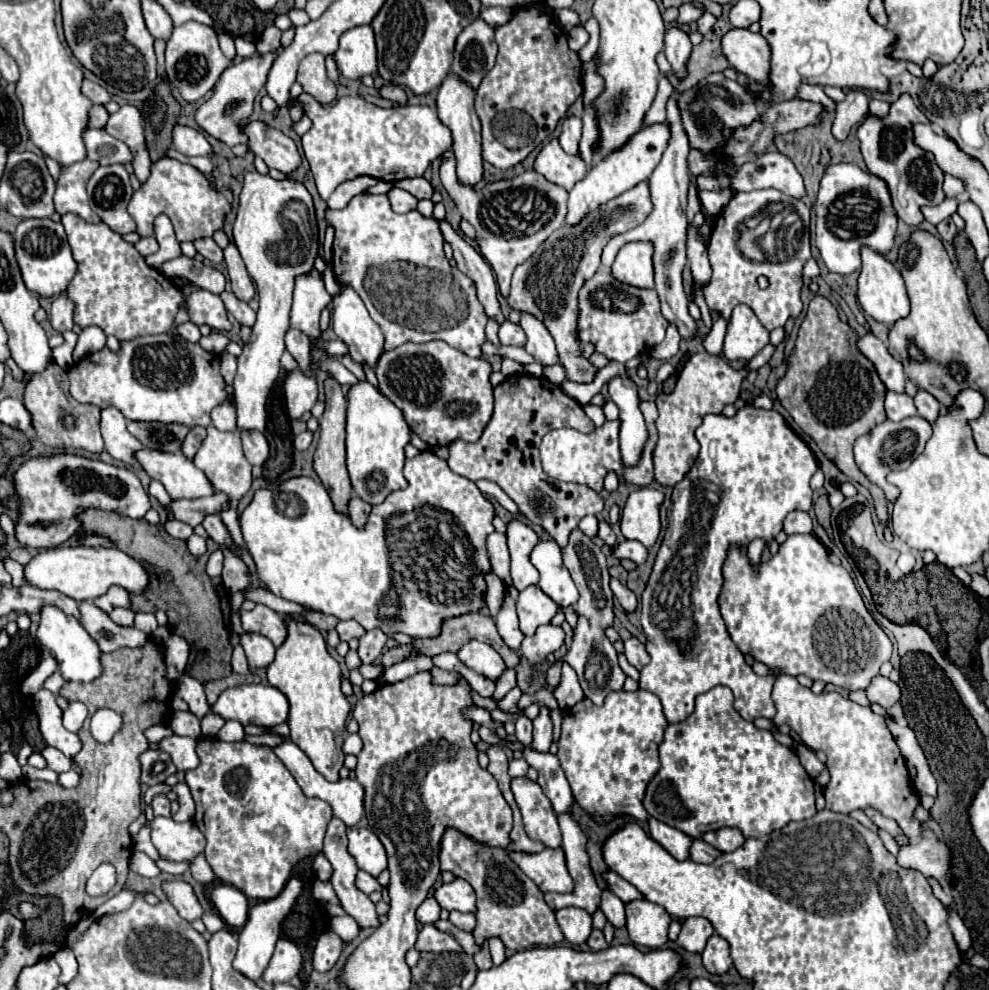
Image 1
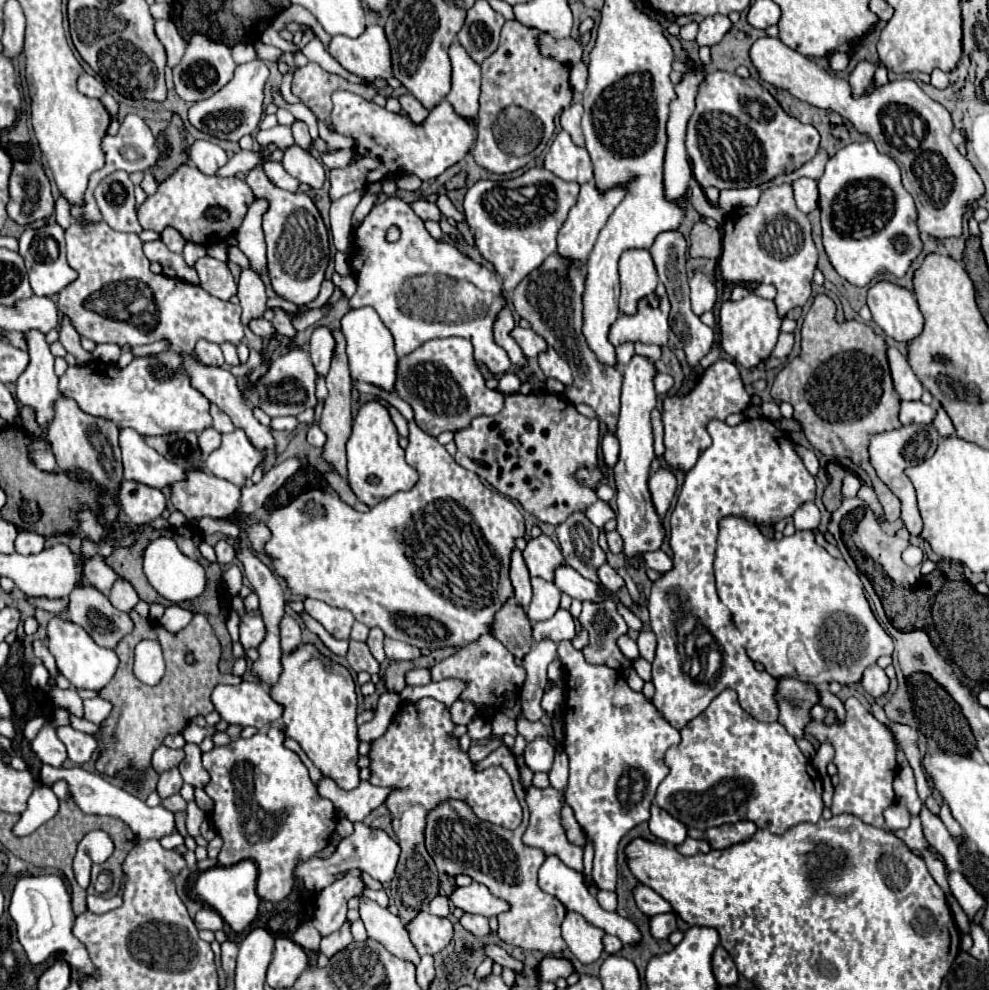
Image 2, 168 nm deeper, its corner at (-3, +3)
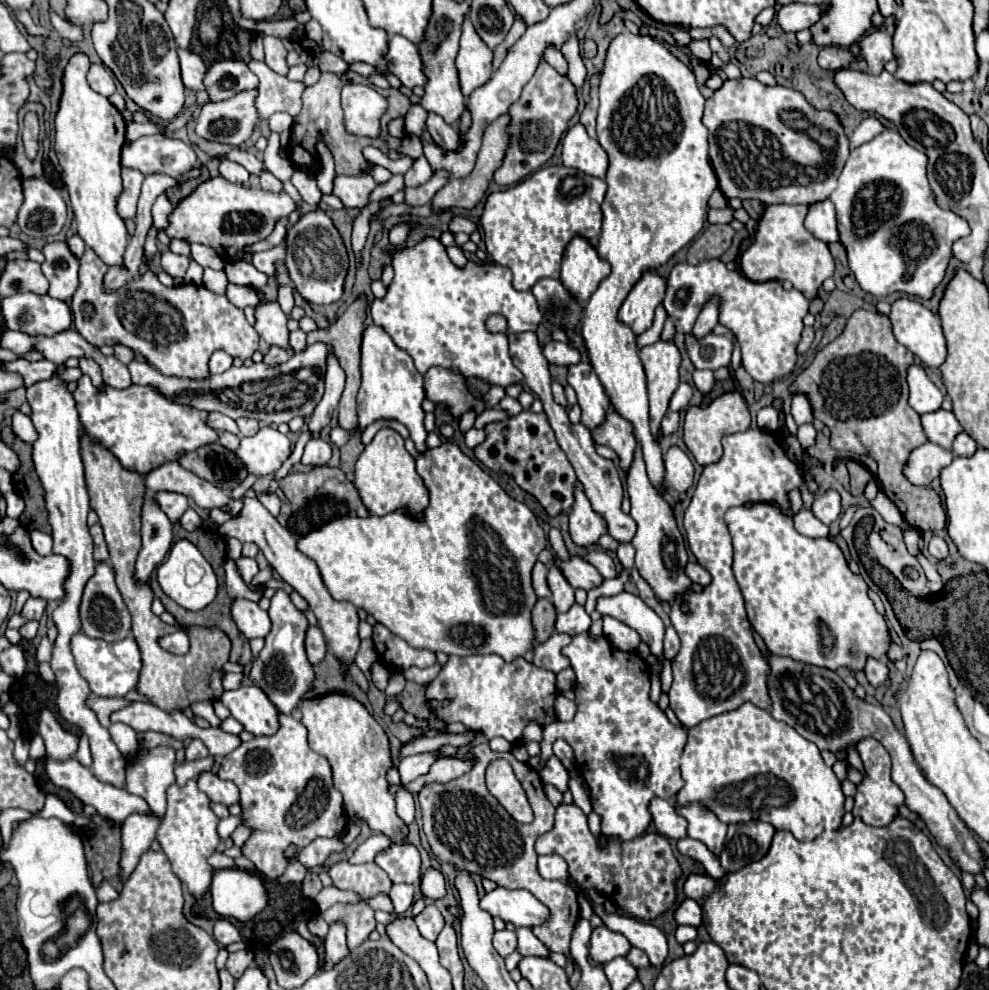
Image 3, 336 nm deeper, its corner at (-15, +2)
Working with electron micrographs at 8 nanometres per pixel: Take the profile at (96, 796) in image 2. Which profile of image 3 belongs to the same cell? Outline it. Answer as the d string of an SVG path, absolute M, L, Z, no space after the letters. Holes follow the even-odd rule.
M70 758L66 762L56 762L56 760L46 760L46 774L48 778L60 786L70 790L78 800L82 800L84 804L90 804L96 808L96 812L102 818L108 818L112 822L124 822L124 818L128 818L130 814L152 814L152 810L148 810L148 804L144 802L144 798L130 794L126 788L118 788L112 784L104 784L100 782L90 768L82 766L76 758Z

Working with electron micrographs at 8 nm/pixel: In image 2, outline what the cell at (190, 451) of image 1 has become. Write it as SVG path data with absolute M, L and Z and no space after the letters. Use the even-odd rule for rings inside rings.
M212 427L204 429L204 433L200 433L200 437L198 437L202 453L204 453L204 455L210 455L214 449L218 449L218 447L220 447L220 437L222 437L222 435L220 435L216 429L212 429Z

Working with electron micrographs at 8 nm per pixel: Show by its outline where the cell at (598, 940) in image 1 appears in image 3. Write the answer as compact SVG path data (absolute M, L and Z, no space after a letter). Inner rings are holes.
M630 948L630 952L628 952L628 956L626 956L636 968L644 968L644 966L648 966L650 962L648 962L648 956L640 950L640 948Z

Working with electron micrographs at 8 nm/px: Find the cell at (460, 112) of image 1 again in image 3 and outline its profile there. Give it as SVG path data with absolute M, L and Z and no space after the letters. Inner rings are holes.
M468 18L462 26L456 68L460 74L462 94L472 94L472 90L484 86L492 78L492 52L480 40Z

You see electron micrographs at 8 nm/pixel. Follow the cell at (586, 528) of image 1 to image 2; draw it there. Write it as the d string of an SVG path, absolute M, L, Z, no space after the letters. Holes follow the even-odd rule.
M596 501L596 503L592 503L588 509L586 509L586 517L596 525L596 527L604 527L604 523L608 521L608 519L614 519L616 517L616 513L614 513L614 509L606 503L606 501Z

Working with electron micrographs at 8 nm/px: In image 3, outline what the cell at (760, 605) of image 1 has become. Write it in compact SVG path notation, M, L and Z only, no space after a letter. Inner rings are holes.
M772 504L730 508L726 512L726 524L734 544L732 570L742 590L748 618L772 654L828 670L848 668L852 672L862 670L868 658L880 660L886 656L892 646L886 620L870 600L868 584L860 574L854 574L848 568L846 558L834 540L798 534L792 526L792 516L780 512L780 508Z

